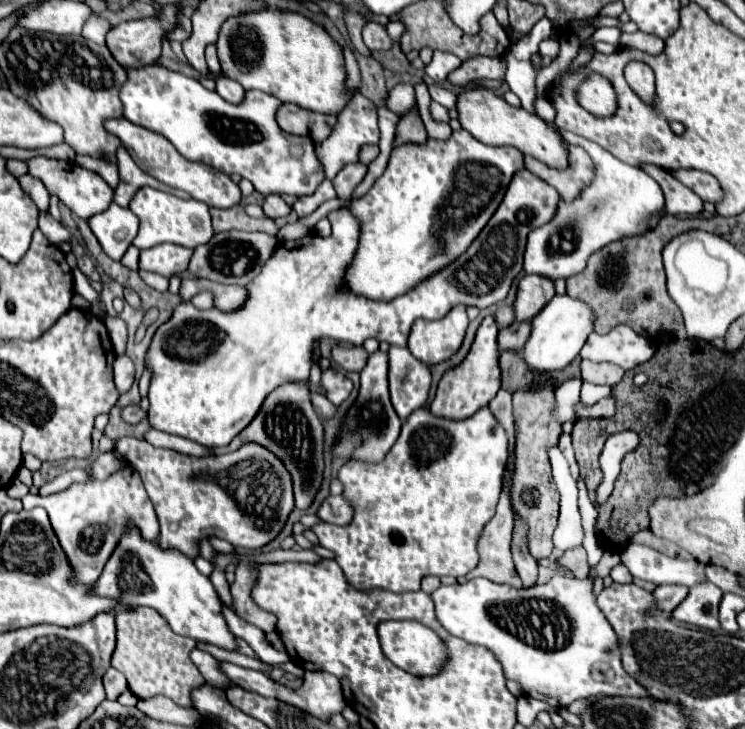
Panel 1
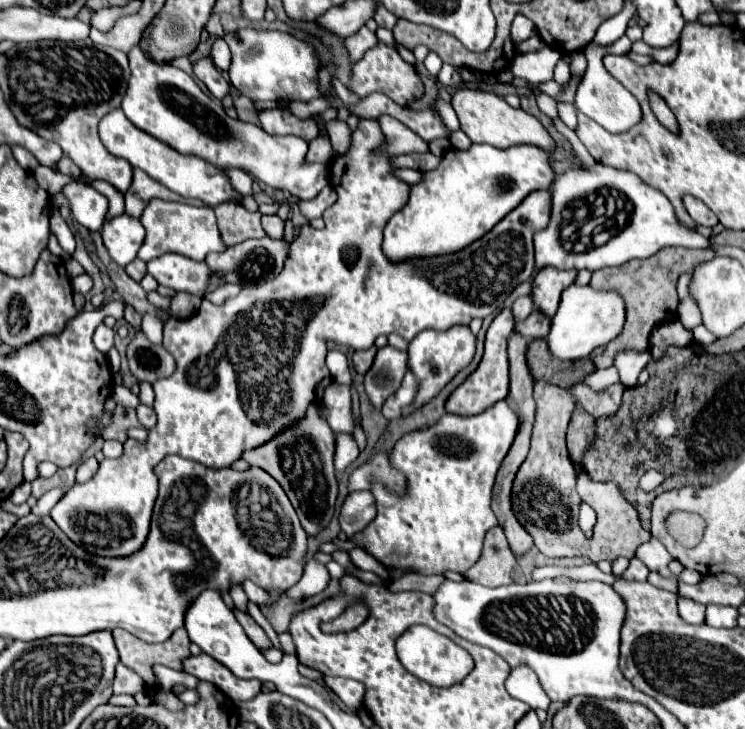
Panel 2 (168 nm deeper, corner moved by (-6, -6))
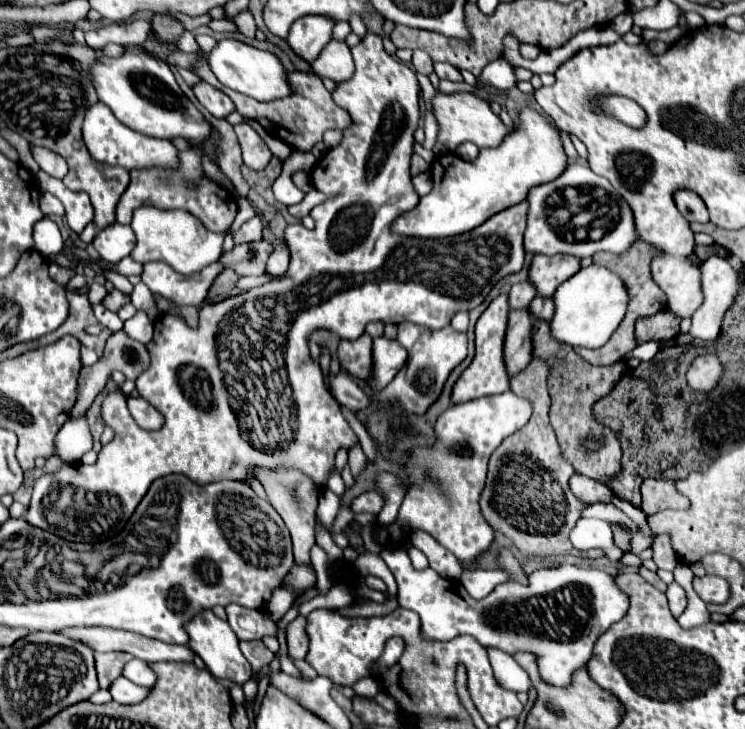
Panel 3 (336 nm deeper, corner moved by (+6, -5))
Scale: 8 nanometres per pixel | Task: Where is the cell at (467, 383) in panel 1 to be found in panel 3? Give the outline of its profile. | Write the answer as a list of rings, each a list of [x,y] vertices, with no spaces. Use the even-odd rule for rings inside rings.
[[[498,296],[492,300],[492,304],[484,310],[480,320],[476,322],[476,356],[472,364],[462,372],[458,382],[454,384],[452,390],[452,404],[462,404],[470,402],[482,396],[492,396],[492,394],[502,394],[510,388],[508,374],[504,370],[504,358],[502,358],[502,346],[504,346],[504,332],[506,332],[506,322],[508,322],[508,298]]]

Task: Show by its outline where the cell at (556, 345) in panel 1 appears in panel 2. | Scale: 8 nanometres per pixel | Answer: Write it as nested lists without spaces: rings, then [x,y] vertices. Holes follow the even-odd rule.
[[[570,285],[562,293],[562,301],[558,313],[552,319],[552,329],[548,333],[548,347],[552,355],[562,361],[576,361],[582,357],[590,357],[596,347],[608,345],[616,339],[624,327],[626,309],[624,299],[616,291],[602,291],[590,285]]]

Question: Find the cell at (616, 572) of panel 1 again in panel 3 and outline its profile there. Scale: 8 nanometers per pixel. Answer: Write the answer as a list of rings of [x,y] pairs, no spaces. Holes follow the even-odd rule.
[[[634,534],[632,536],[632,550],[630,550],[630,554],[640,554],[642,550],[646,550],[650,546],[650,538],[646,538],[646,536],[642,536],[642,534]]]

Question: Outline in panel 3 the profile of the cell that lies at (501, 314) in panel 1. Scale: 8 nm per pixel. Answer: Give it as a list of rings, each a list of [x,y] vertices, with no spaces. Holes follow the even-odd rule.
[[[520,282],[514,284],[510,294],[508,294],[508,304],[510,310],[520,310],[520,308],[528,308],[528,304],[532,302],[532,298],[536,296],[536,288],[530,282]]]

